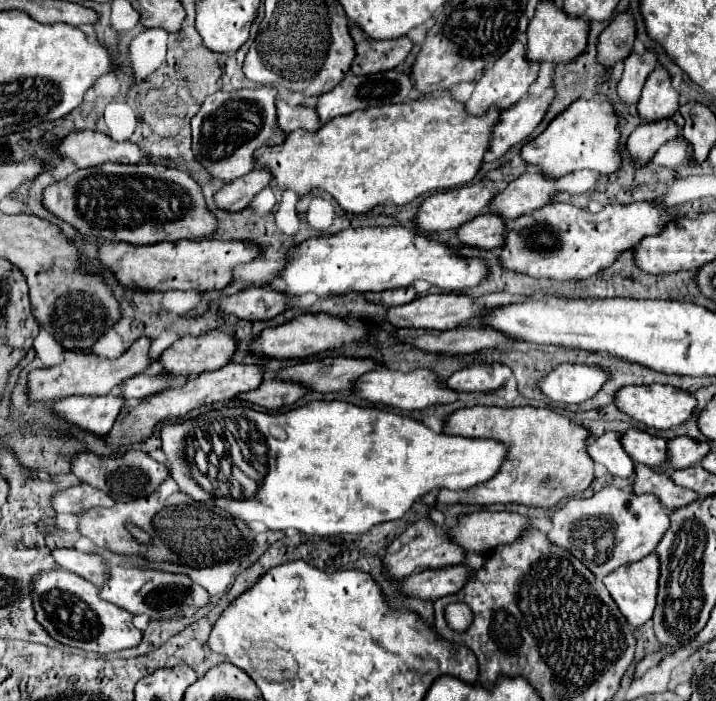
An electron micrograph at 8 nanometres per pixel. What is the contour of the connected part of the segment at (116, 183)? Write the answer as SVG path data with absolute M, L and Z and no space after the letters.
M102 163L98 167L78 169L70 173L66 179L46 187L42 205L52 215L66 221L82 235L106 239L106 241L126 241L132 245L152 245L160 241L208 237L216 229L216 219L206 209L200 185L184 171L170 169L164 165L154 165L154 163L138 163L138 165Z

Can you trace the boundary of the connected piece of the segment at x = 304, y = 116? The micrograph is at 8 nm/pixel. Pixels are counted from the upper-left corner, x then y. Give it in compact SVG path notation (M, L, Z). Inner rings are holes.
M278 101L276 109L278 109L278 127L284 133L290 133L290 131L296 131L296 129L318 131L318 127L320 127L318 113L314 109L308 109L308 107L302 107L302 105L290 107L284 101Z

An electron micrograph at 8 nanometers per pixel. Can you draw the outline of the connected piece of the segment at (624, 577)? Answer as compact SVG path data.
M656 553L646 555L638 563L628 563L626 567L618 567L610 575L604 577L606 589L610 591L612 599L616 601L618 609L624 613L624 617L628 619L630 625L640 627L640 625L644 625L652 617L654 601L656 601L656 595L658 595L656 593L658 577L660 577L660 563L658 563L658 555Z

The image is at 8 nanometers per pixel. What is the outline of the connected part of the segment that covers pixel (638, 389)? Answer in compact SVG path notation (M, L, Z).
M628 385L622 387L616 393L616 405L628 413L632 419L654 427L654 429L670 429L670 427L678 427L682 423L686 423L694 411L696 411L696 397L684 389L672 387L672 385Z

